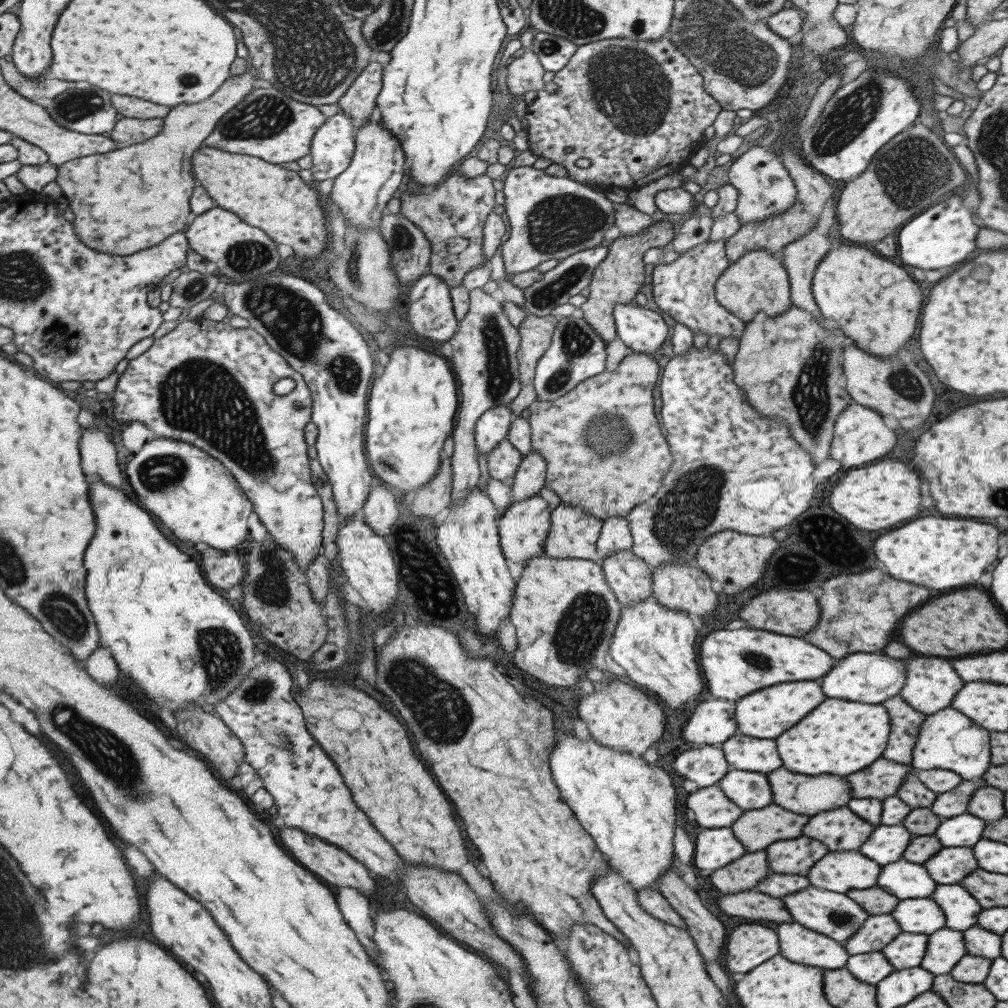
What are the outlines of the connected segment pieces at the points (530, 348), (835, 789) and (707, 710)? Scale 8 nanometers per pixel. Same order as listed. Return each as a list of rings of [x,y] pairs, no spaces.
[[[526,314],[517,327],[520,336],[515,358],[517,359],[519,392],[511,399],[508,406],[513,417],[519,417],[522,410],[536,400],[533,377],[539,357],[547,350],[558,322],[552,315],[535,316]]]
[[[777,768],[767,774],[767,780],[771,786],[771,802],[785,810],[797,812],[797,814],[813,816],[823,810],[839,808],[849,800],[849,796],[847,796],[849,784],[845,782],[845,778],[839,778],[839,776],[801,776],[801,774],[789,772],[785,768]]]
[[[726,700],[699,702],[681,726],[683,740],[701,745],[719,745],[733,733],[733,704]]]

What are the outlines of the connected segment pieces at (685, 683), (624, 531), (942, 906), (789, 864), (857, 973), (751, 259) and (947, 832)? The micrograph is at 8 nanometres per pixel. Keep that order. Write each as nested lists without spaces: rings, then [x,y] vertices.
[[[652,596],[620,607],[620,612],[607,654],[645,692],[654,693],[669,708],[682,708],[703,688],[693,653],[695,628],[689,616],[683,611],[667,609]]]
[[[610,516],[602,520],[600,531],[596,540],[596,561],[617,551],[631,548],[632,538],[625,516]]]
[[[959,883],[937,884],[928,898],[942,911],[944,927],[949,930],[963,932],[963,929],[976,925],[978,913],[982,910]]]
[[[799,836],[793,840],[777,840],[769,844],[765,852],[769,870],[805,876],[805,872],[827,852],[827,848],[817,840]]]
[[[881,951],[848,956],[844,967],[857,980],[872,985],[895,970]]]
[[[763,249],[745,251],[733,263],[728,263],[715,279],[714,295],[719,304],[743,320],[743,324],[753,319],[757,311],[763,311],[769,316],[779,315],[791,304],[789,281],[781,257],[773,256]]]
[[[965,812],[948,819],[941,819],[932,835],[939,840],[941,847],[971,848],[981,839],[984,823],[981,819]]]

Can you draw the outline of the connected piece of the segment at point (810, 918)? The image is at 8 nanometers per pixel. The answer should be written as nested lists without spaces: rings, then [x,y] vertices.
[[[807,886],[807,888],[799,890],[799,892],[783,896],[781,902],[785,904],[785,908],[791,914],[793,922],[797,922],[797,924],[801,924],[801,926],[805,926],[805,928],[809,928],[813,932],[821,932],[822,936],[827,936],[834,942],[843,944],[869,916],[845,894],[817,890],[813,886]]]

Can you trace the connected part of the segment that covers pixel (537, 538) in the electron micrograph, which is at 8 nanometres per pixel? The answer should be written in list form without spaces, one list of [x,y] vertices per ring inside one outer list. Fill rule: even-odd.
[[[538,493],[529,496],[526,500],[512,502],[504,514],[497,519],[499,544],[503,558],[525,566],[529,557],[544,554],[543,545],[545,545],[545,537],[549,531],[549,517],[549,506]]]

